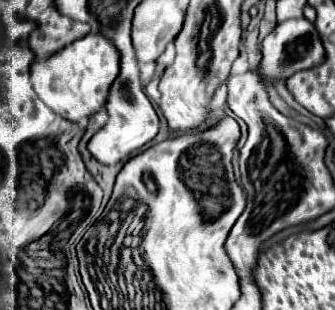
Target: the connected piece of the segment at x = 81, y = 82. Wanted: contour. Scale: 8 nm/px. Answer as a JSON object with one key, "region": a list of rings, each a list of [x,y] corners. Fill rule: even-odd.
{"region":[[[86,34],[80,40],[64,46],[44,60],[36,60],[30,66],[30,82],[38,98],[58,116],[78,122],[96,114],[106,100],[106,88],[118,76],[118,50],[106,42],[100,34]]]}

